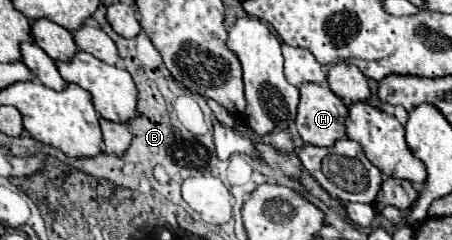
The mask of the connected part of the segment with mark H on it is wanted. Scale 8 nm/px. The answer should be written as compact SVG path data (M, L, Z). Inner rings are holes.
M304 83L300 87L296 127L306 143L332 147L338 139L346 137L346 117L348 107L330 91L330 87L318 83Z

